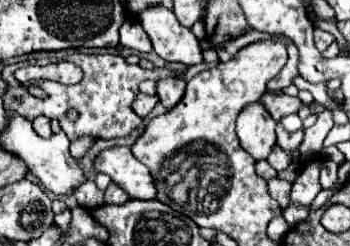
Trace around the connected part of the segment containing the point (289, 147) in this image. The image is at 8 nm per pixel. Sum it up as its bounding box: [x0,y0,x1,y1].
[276,124,304,152]

